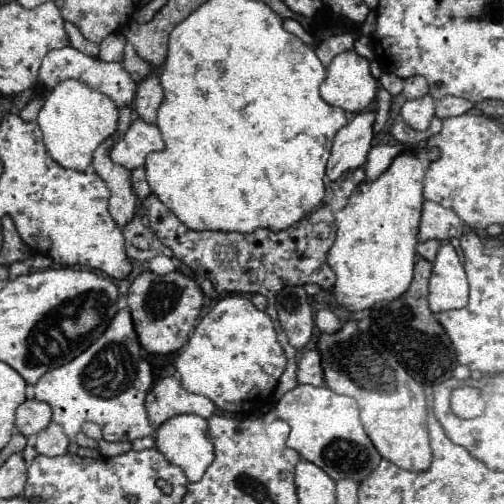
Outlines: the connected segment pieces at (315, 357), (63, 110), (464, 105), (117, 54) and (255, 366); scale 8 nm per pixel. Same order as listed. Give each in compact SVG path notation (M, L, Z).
M312 349L312 351L306 351L306 353L300 357L296 379L298 379L300 385L304 385L304 383L314 385L314 387L324 385L324 379L322 379L322 367L320 367L320 355L318 355L318 351L314 351L314 349Z
M66 79L58 83L48 93L38 113L38 125L50 157L66 169L86 171L90 167L94 149L116 131L121 108L116 107L108 95L88 87L86 83L80 83L78 79Z
M444 97L440 101L436 101L436 115L440 119L446 119L446 117L458 117L458 115L464 115L468 113L470 109L474 109L474 103L468 101L468 99L462 99L462 97Z
M112 33L100 43L100 55L98 57L102 61L122 61L124 45L126 45L126 39L120 33Z
M226 295L200 319L188 343L176 357L182 387L204 395L222 411L252 413L268 401L286 369L286 355L276 339L274 325L244 295Z

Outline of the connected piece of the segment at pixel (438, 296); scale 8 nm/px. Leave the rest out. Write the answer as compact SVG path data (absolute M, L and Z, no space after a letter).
M442 243L436 253L430 277L428 303L432 313L462 309L468 303L466 273L450 243Z

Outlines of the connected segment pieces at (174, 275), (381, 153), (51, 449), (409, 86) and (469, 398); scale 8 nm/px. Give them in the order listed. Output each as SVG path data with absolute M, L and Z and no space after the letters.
M146 271L138 275L128 289L128 307L134 319L134 327L140 345L148 353L168 355L178 351L186 343L190 331L194 329L202 305L204 305L204 293L200 285L178 271L172 271L168 275L156 275L152 271Z
M374 145L368 153L368 159L366 159L366 165L364 165L364 171L366 171L366 181L374 181L378 175L382 175L388 165L392 163L392 159L404 149L404 145Z
M50 423L44 431L38 433L36 437L36 451L40 455L48 455L48 457L58 457L58 455L66 455L68 453L68 437L64 435L64 431L60 431L60 425Z
M414 75L414 77L404 79L404 91L402 91L402 95L406 99L418 99L418 97L422 97L426 93L428 93L428 83L426 83L424 77Z
M458 387L452 391L450 407L458 417L480 417L484 413L484 399L476 387Z

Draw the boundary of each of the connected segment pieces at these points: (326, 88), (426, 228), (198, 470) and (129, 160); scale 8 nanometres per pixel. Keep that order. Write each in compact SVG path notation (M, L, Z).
M344 51L336 55L332 63L328 65L326 73L328 75L324 83L320 85L320 97L332 107L340 107L344 111L358 113L358 111L364 111L370 105L370 101L376 97L376 79L370 75L368 59L360 57L356 51Z
M424 201L422 221L420 221L420 241L440 239L448 241L452 237L462 237L464 223L452 209L446 209L434 201Z
M176 415L156 429L156 449L172 463L184 469L190 481L200 481L206 467L214 459L212 443L208 439L208 423L200 415Z
M136 119L126 135L112 147L110 159L126 169L138 169L144 165L144 157L152 151L162 151L164 141L160 129L152 123Z

